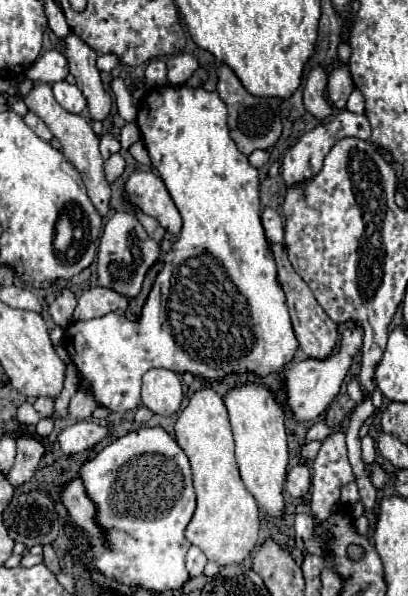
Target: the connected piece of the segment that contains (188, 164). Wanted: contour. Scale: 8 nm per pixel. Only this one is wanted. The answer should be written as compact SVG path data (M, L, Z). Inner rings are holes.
M159 87L139 101L137 125L151 155L153 169L165 181L181 217L183 229L171 251L165 253L163 269L143 305L139 321L107 313L89 321L73 323L63 339L71 361L77 365L81 385L93 391L99 405L115 411L131 411L141 405L141 377L151 367L191 373L205 381L223 381L229 373L253 373L267 377L281 371L297 353L297 337L291 327L285 291L277 281L277 265L271 243L265 239L259 203L259 173L231 143L227 131L227 107L219 95L203 87Z

